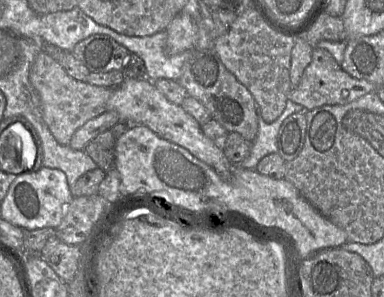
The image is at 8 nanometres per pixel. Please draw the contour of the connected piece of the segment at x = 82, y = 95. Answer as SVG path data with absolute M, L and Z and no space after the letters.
M44 50L38 53L30 68L30 82L41 101L43 118L54 138L69 145L75 131L87 121L107 111L112 88L96 86L69 76L63 67Z

